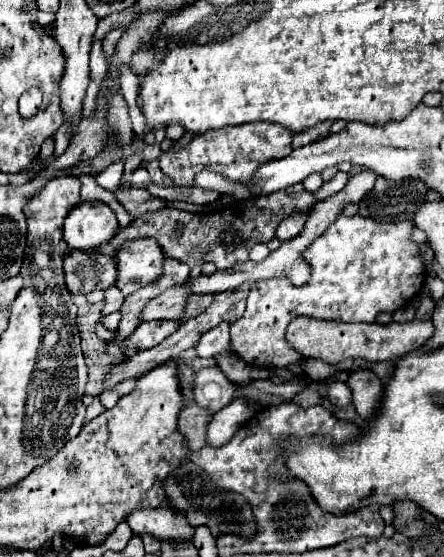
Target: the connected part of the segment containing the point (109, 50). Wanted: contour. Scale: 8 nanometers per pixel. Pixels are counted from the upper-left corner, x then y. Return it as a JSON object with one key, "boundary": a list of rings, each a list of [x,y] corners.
{"boundary":[[[113,29],[111,33],[107,33],[107,35],[105,35],[105,39],[103,39],[103,51],[105,51],[107,61],[111,61],[111,59],[113,59],[113,53],[115,53],[117,41],[121,39],[121,33],[123,33],[123,29]]]}

